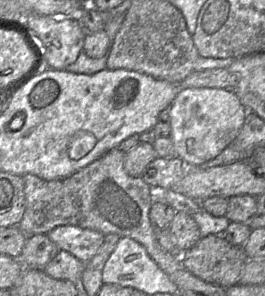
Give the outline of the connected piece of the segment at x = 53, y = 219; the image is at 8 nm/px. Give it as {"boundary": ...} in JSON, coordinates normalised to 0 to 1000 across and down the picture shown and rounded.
{"boundary":[[[430,500],[260,598],[177,611],[125,588],[83,595],[94,713],[64,767],[102,801],[177,791],[219,764],[275,760],[362,777],[392,794],[442,791],[528,821],[562,865],[630,926],[691,909],[672,855],[615,845],[566,747],[566,703],[589,649],[532,601],[498,598],[468,571],[472,517]]]}

